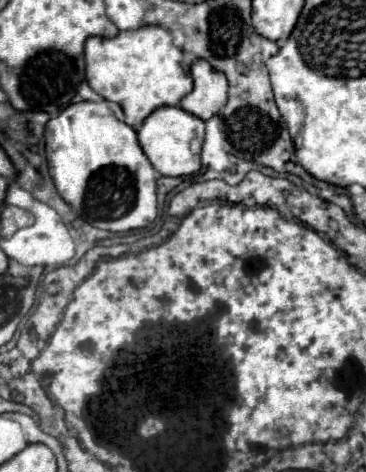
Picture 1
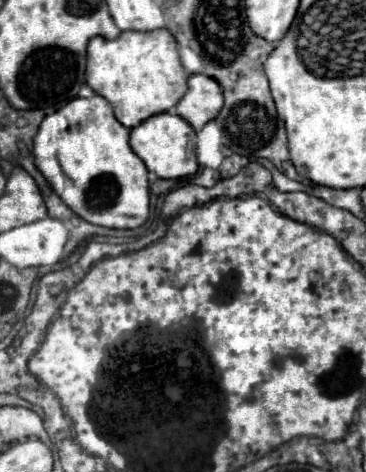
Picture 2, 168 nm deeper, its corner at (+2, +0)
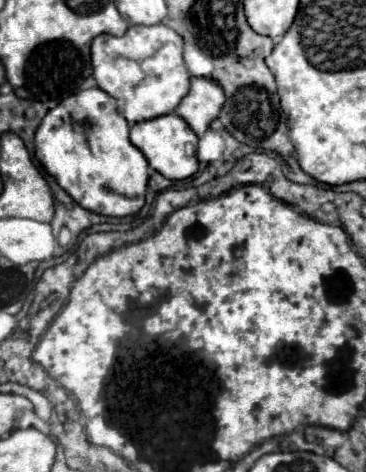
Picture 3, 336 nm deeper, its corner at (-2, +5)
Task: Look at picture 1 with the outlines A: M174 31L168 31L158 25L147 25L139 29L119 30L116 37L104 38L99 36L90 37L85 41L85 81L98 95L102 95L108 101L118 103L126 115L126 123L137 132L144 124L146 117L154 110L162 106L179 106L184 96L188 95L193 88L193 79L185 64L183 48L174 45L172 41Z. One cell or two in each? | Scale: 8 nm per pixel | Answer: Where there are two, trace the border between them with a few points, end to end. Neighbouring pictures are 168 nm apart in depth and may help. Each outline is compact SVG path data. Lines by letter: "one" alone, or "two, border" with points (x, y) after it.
A: one

